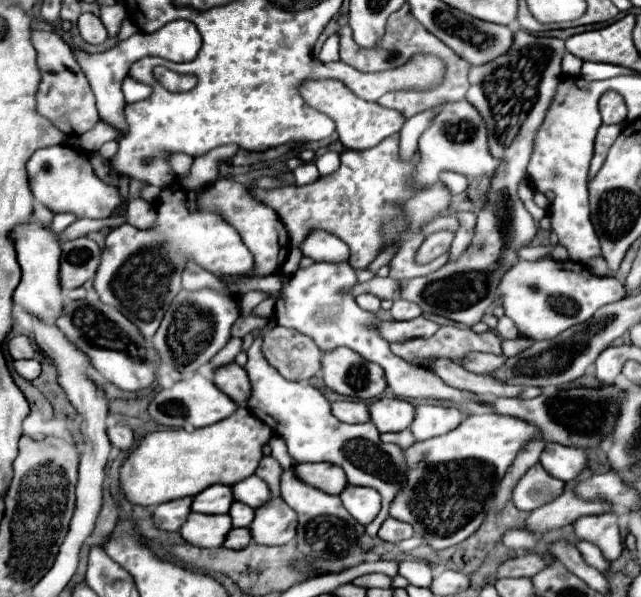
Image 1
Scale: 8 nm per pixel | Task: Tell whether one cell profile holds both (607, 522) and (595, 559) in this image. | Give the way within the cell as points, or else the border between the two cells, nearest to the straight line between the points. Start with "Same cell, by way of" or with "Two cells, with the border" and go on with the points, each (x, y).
Two cells, with the border (577, 544), (584, 541), (594, 544), (597, 548), (599, 548), (601, 554), (610, 562)

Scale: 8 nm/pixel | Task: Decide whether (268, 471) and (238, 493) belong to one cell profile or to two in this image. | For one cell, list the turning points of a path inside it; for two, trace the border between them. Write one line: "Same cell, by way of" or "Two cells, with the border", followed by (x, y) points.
Two cells, with the border (255, 474), (259, 476), (259, 478), (263, 480), (264, 483), (267, 483), (267, 486), (269, 487), (269, 490), (271, 491), (271, 494), (274, 497)

